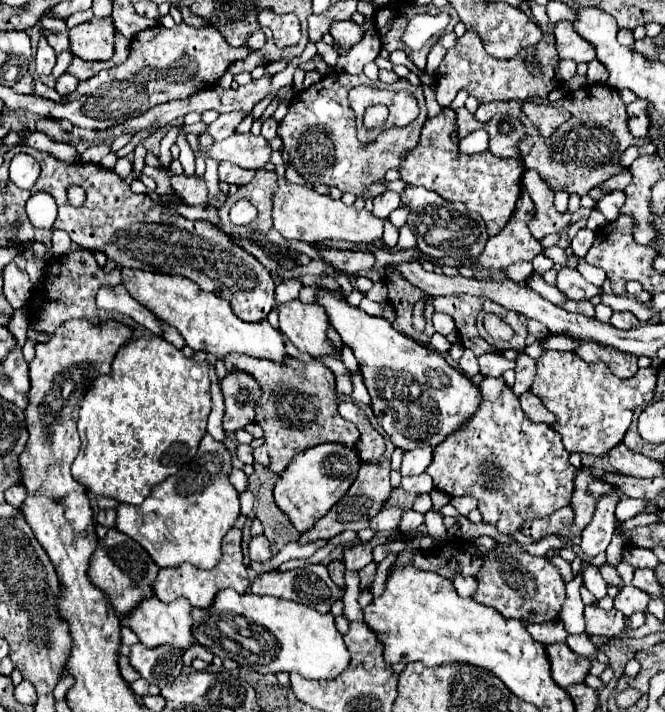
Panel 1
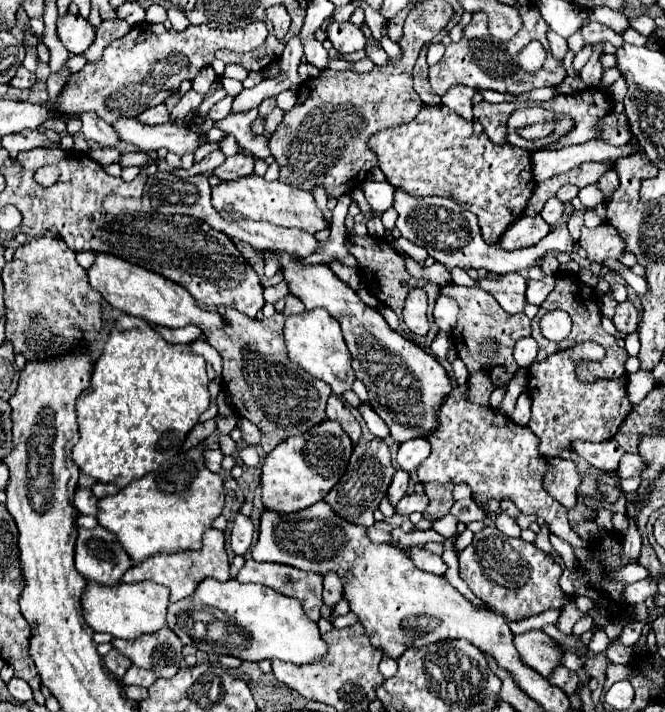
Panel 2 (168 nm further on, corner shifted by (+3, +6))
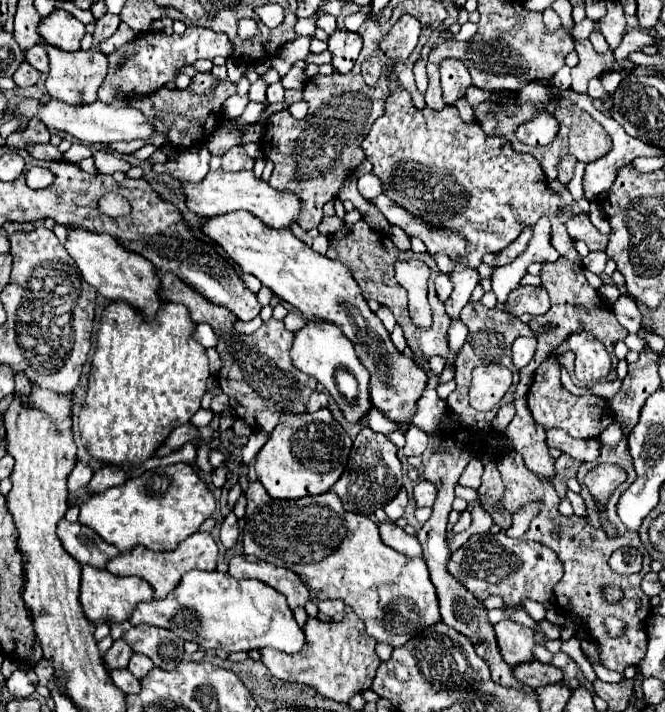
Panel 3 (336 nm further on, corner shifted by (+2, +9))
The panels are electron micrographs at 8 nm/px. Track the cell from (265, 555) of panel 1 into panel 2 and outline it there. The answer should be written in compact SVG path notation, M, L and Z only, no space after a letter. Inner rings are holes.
M241 512L235 514L233 530L231 530L231 550L237 556L243 556L253 544L253 524Z

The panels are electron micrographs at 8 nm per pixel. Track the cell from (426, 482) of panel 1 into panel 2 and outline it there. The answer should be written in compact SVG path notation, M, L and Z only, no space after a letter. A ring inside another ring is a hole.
M399 470L399 472L393 476L393 482L391 482L389 492L387 492L387 498L389 498L391 506L395 506L395 504L405 496L409 478L411 478L411 474L409 474L409 472L403 472L403 470Z

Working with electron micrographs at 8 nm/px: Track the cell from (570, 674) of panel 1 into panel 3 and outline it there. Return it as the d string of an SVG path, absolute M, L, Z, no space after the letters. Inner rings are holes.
M500 621L494 625L496 639L500 643L500 653L506 663L512 667L534 661L532 649L536 645L534 631L516 623L516 621Z

